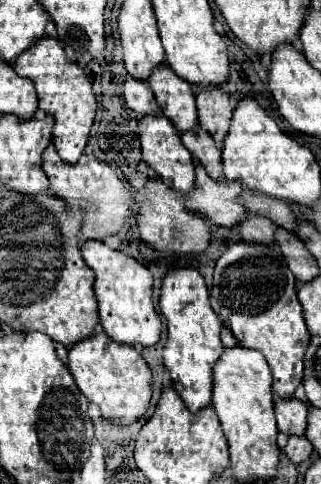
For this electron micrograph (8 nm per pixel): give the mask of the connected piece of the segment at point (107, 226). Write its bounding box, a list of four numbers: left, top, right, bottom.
[42,143,130,239]

